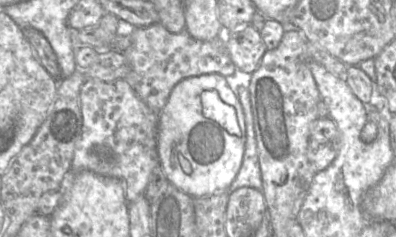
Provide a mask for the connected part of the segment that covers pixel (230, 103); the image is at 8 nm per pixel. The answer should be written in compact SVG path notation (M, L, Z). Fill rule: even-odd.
M220 74L185 78L172 89L158 118L159 164L168 181L192 197L227 191L242 165L246 142L238 96Z

